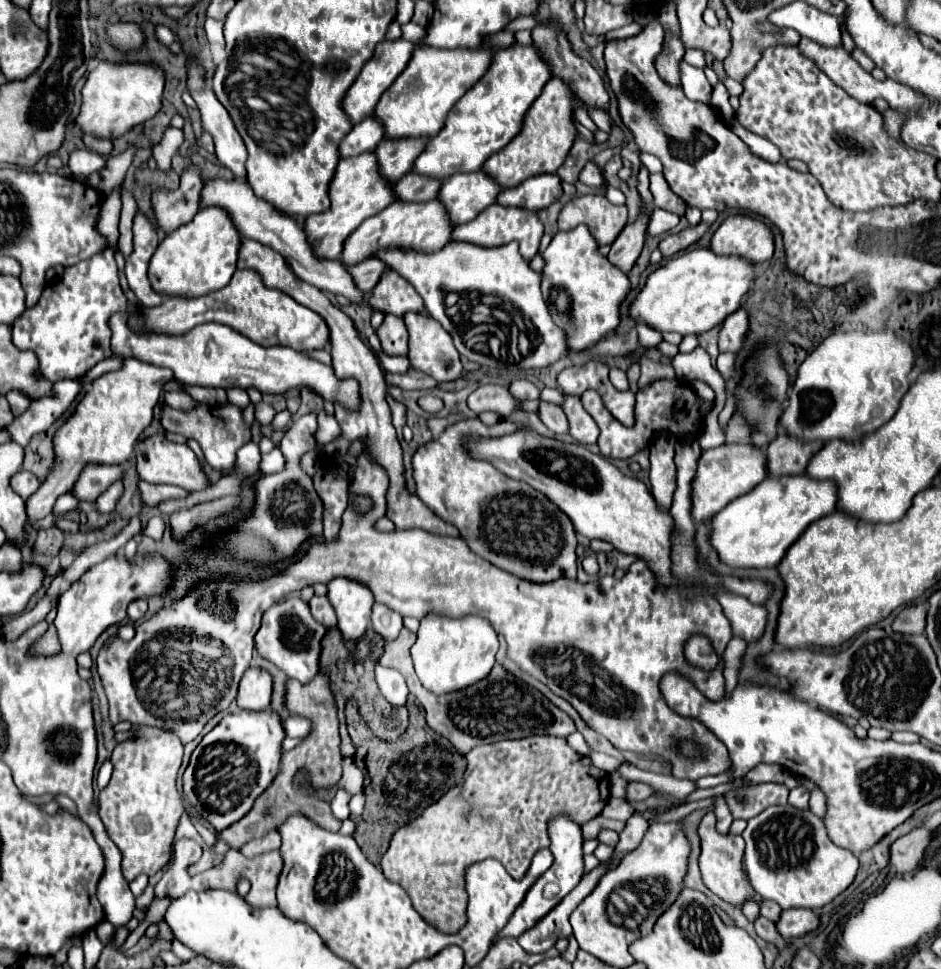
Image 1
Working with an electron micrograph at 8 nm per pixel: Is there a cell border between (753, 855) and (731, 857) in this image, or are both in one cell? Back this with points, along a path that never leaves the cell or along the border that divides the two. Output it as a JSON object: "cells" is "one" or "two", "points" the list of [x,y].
{"cells":"two","points":[[742,835],[742,838],[745,842],[743,859],[744,868]]}

